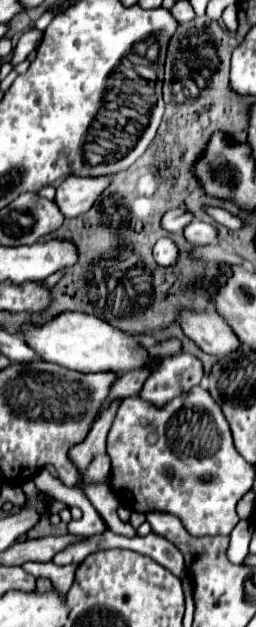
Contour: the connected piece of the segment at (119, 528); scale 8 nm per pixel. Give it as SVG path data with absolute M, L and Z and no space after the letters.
M91 484L91 486L85 486L81 490L87 494L89 502L101 514L101 518L105 520L105 524L109 526L111 532L123 534L123 536L129 536L129 538L137 536L137 530L131 524L125 524L125 522L119 520L117 508L119 508L121 502L115 498L115 494L111 494L111 490L109 490L107 484Z

